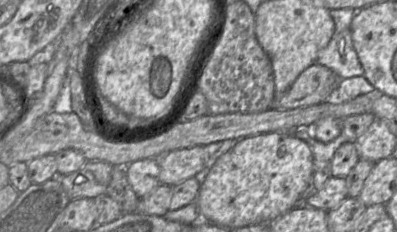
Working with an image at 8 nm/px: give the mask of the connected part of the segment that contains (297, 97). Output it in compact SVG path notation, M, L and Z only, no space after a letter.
M315 62L301 72L283 95L274 96L271 109L294 109L325 102L332 98L339 80L331 69Z

